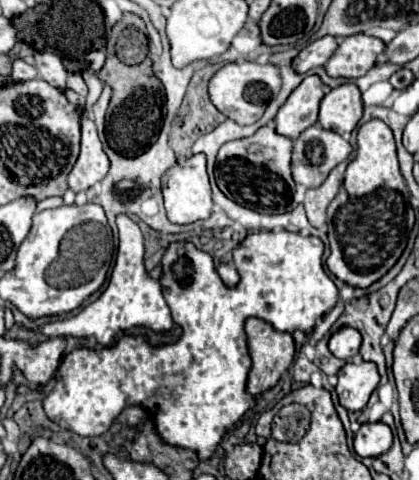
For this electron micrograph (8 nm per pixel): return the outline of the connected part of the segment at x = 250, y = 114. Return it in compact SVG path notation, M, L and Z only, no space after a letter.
M243 61L243 63L227 63L223 65L209 81L209 97L213 105L227 115L229 119L237 121L239 125L251 125L255 123L271 97L281 89L281 79L279 79L279 67L267 63L259 65L255 61Z

